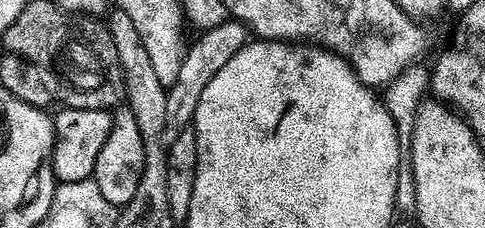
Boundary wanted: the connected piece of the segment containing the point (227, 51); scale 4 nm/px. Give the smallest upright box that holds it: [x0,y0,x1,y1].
[164,19,250,140]

